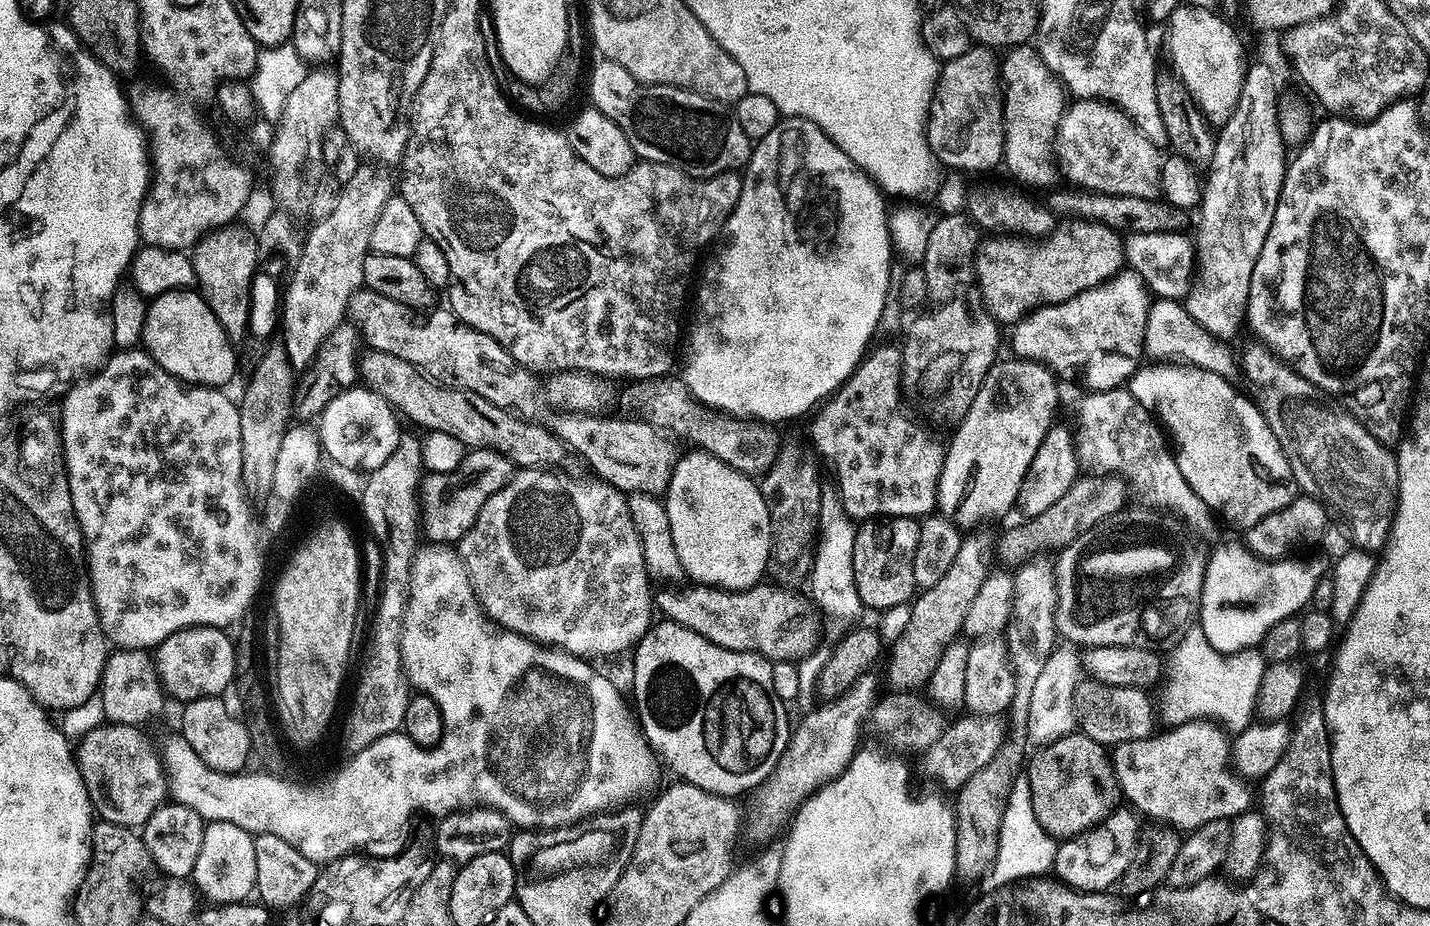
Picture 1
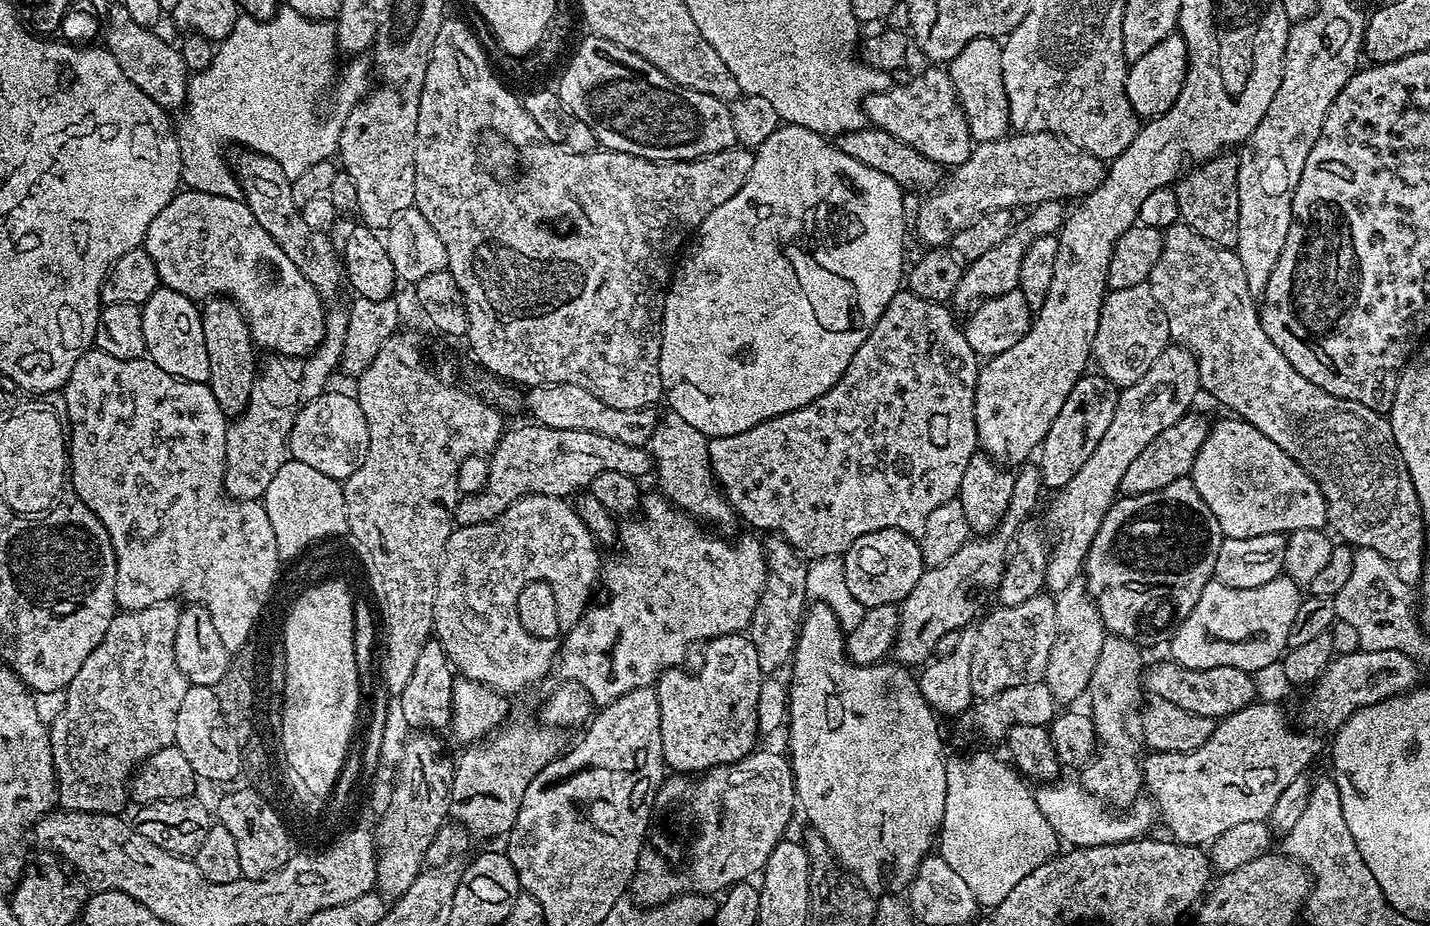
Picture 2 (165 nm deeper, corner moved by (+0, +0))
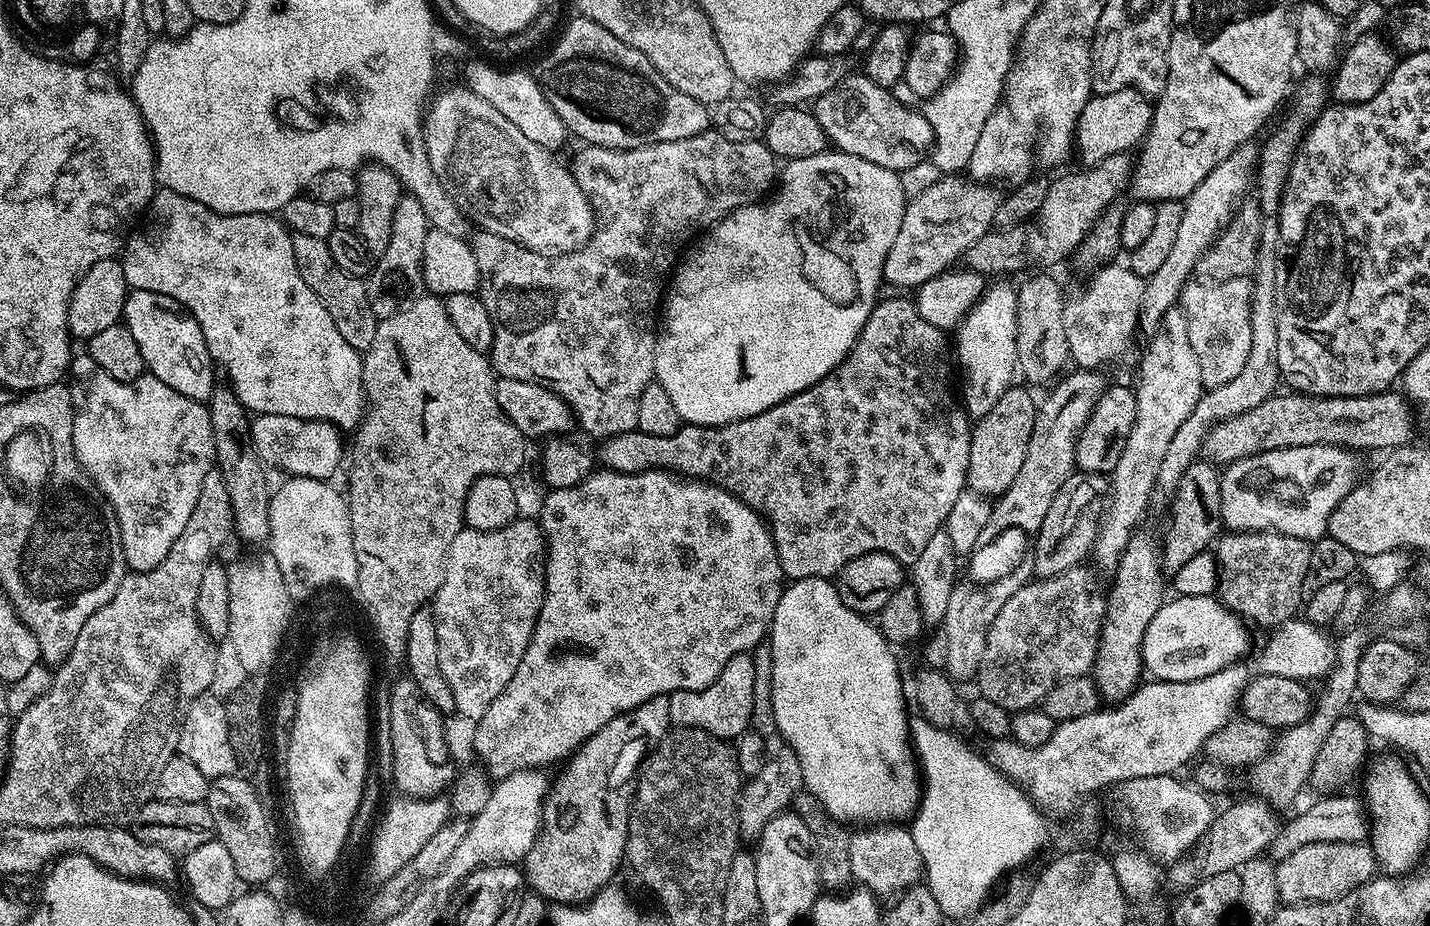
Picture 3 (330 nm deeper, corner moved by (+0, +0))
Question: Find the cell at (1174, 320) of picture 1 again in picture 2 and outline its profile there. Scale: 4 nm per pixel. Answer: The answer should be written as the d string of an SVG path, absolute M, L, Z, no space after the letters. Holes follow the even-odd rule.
M1151 284L1114 288L1105 295L1098 318L1098 334L1092 343L1099 375L1121 389L1130 387L1134 382L1143 381L1152 363L1165 355L1169 344L1168 323L1162 306L1158 306L1154 298Z

